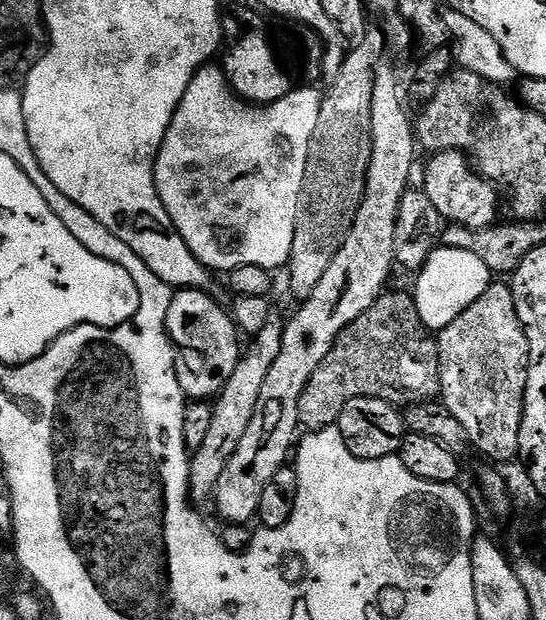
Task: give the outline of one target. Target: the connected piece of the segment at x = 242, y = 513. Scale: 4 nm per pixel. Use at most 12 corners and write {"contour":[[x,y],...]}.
{"contour":[[376,65],[365,195],[286,318],[257,411],[215,488],[235,525],[297,441],[301,391],[388,288],[417,163],[394,67]]}

